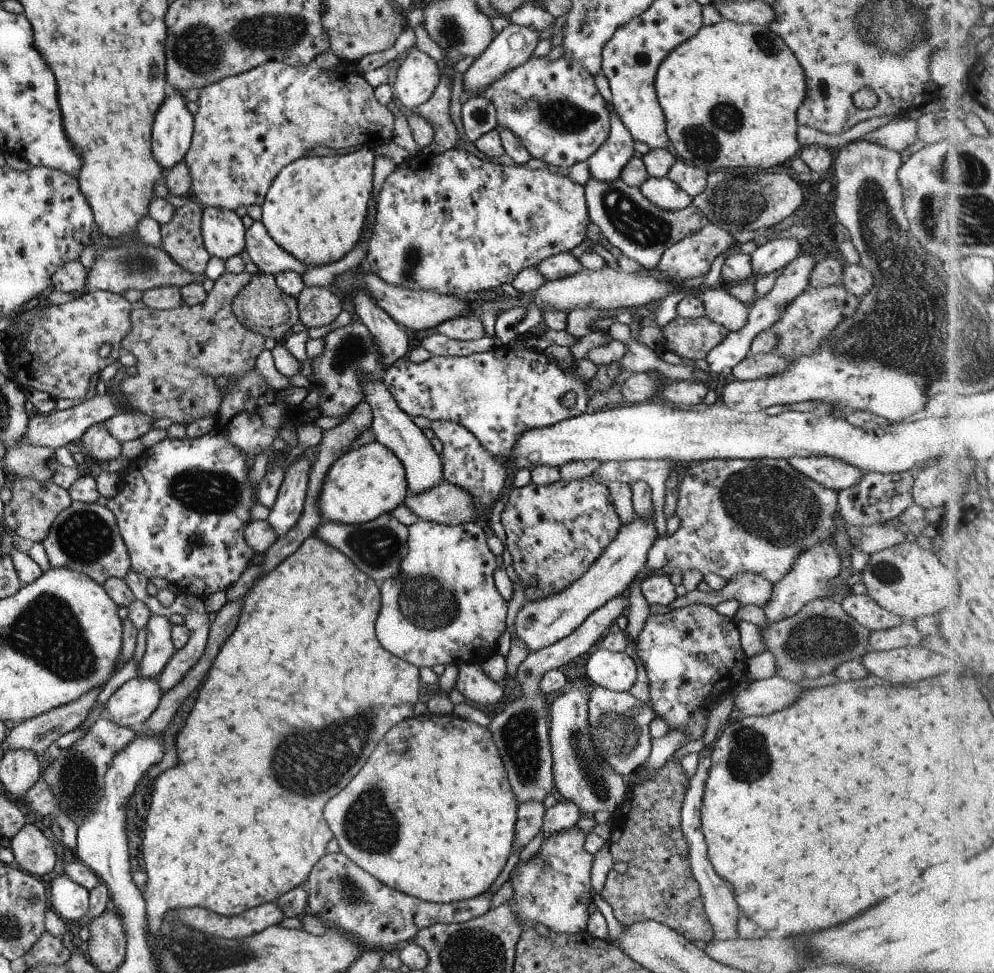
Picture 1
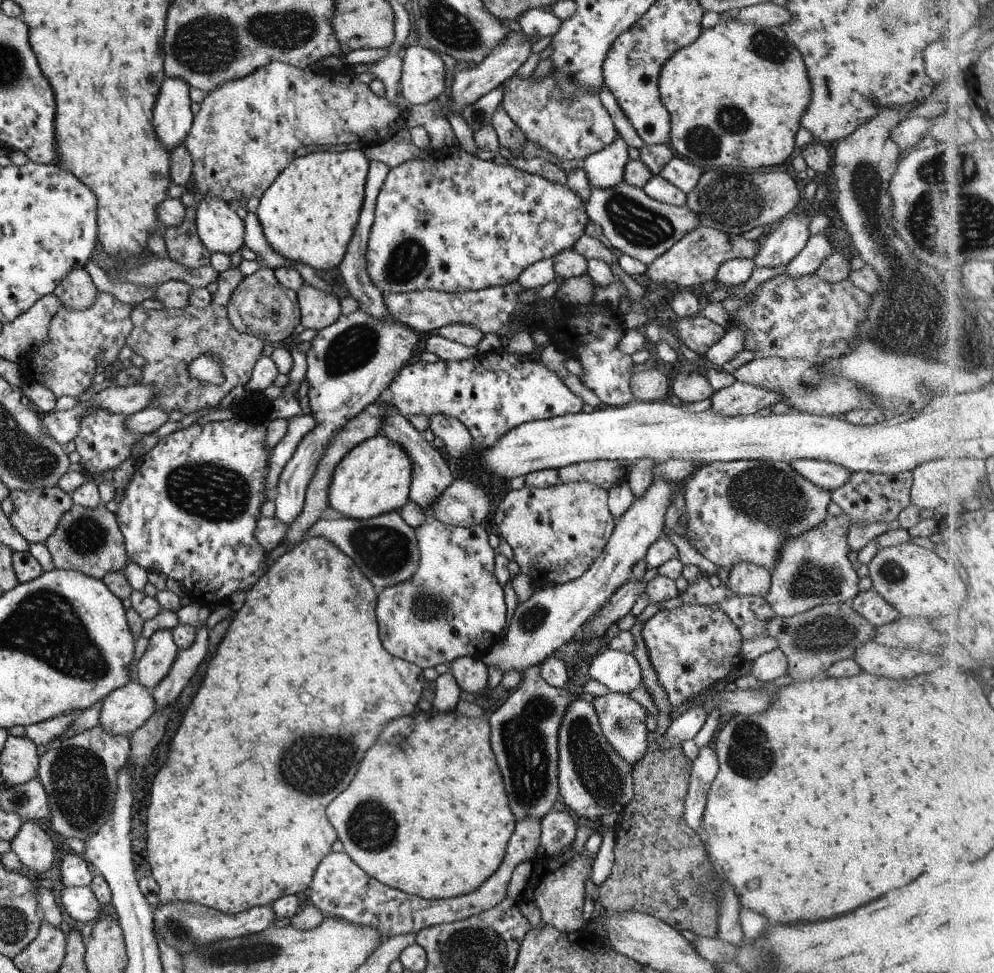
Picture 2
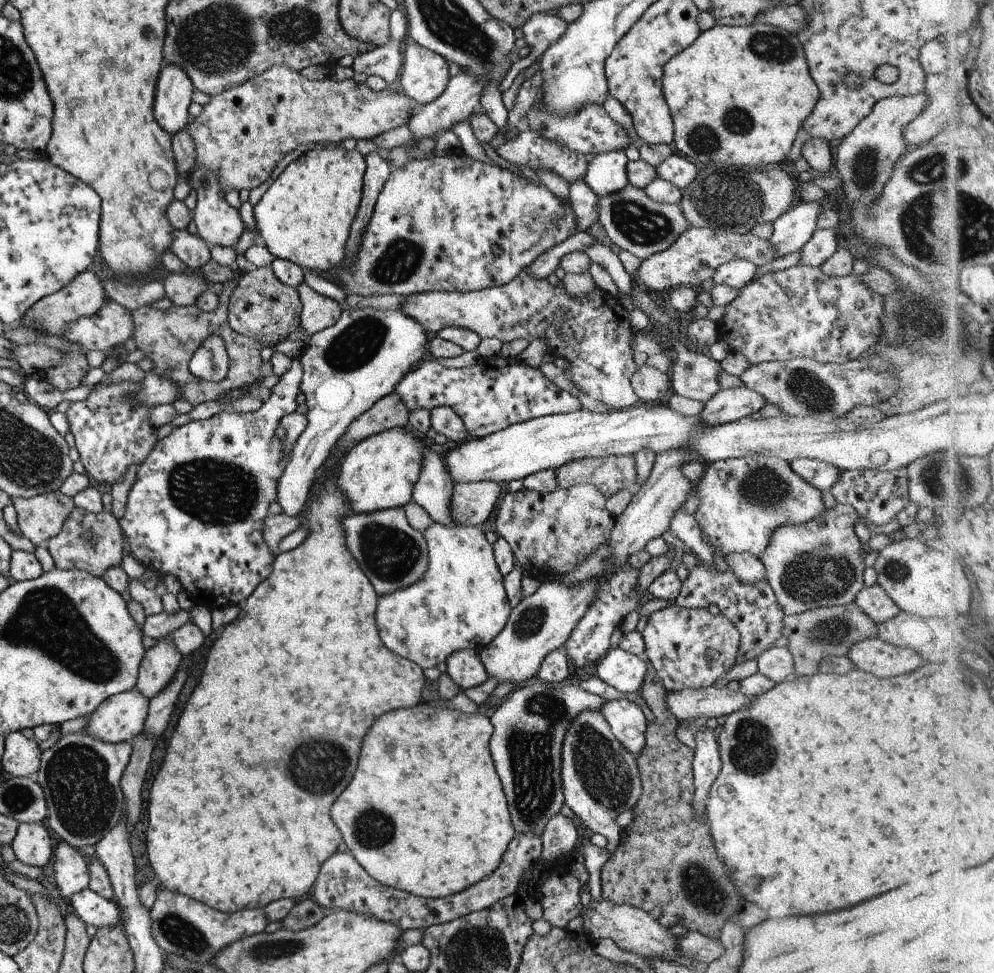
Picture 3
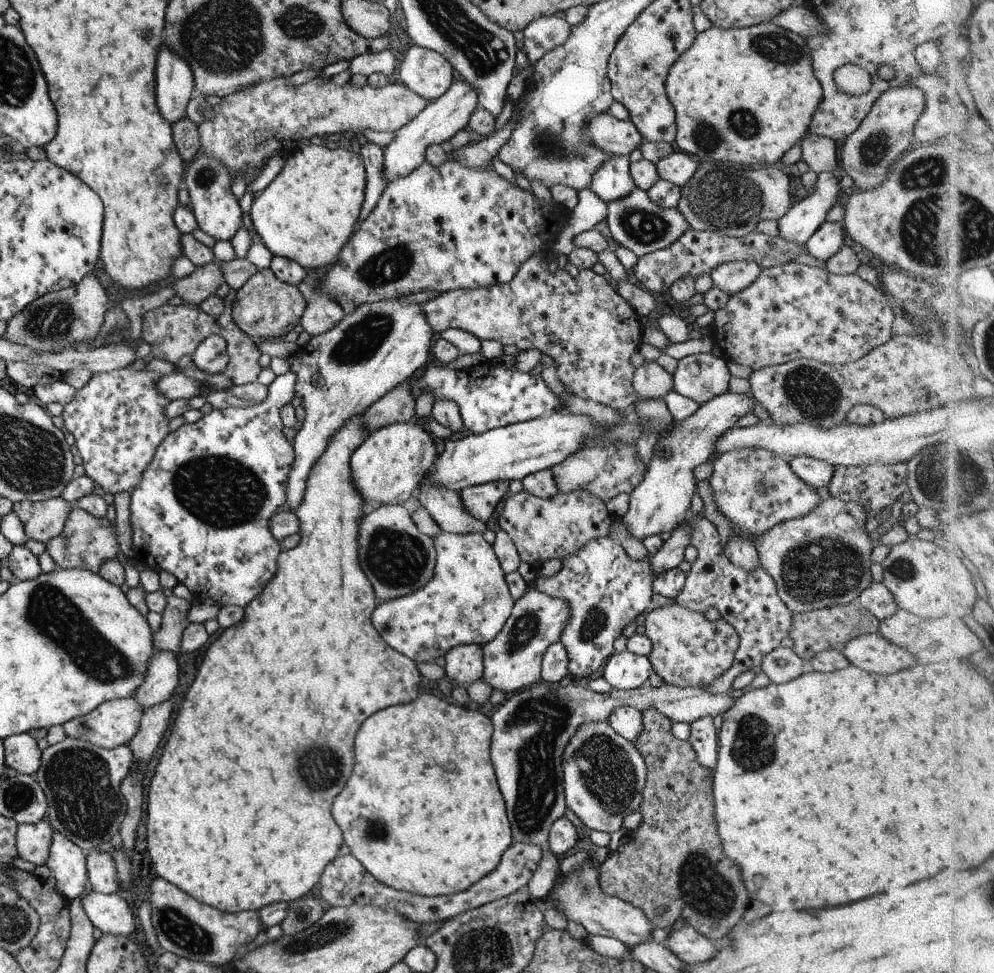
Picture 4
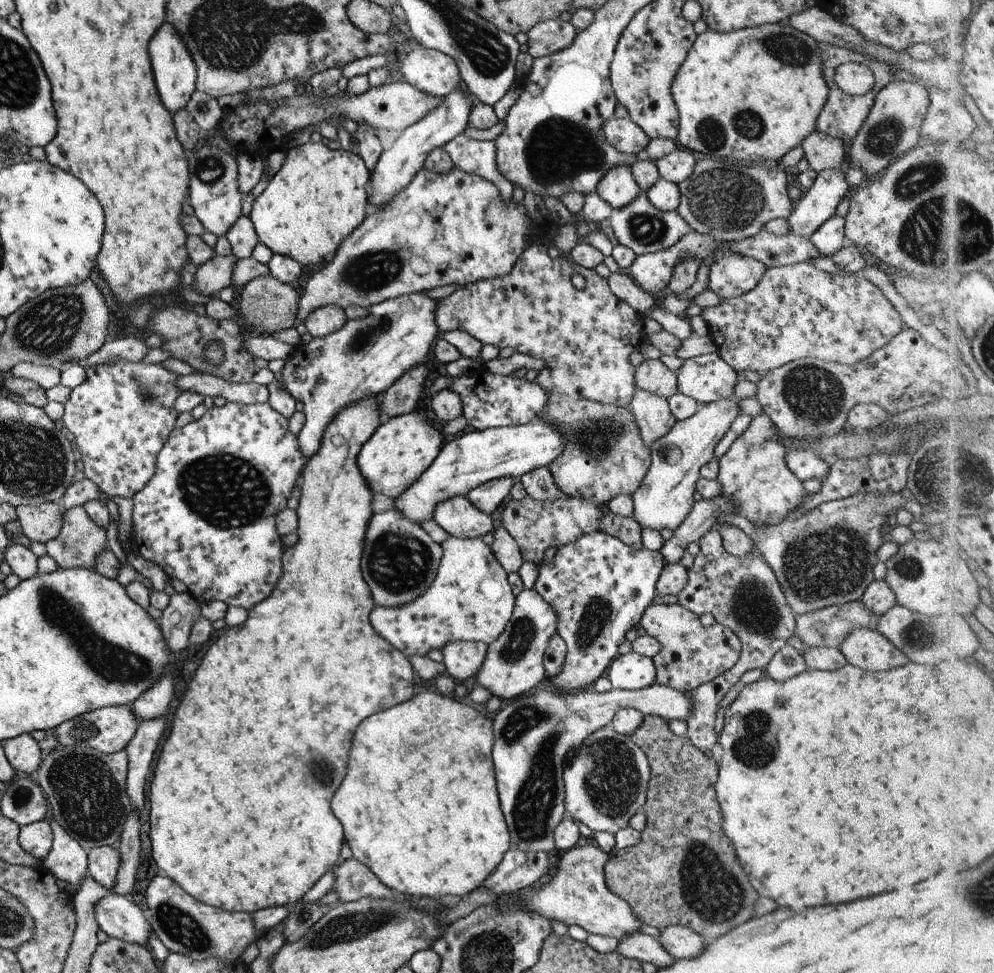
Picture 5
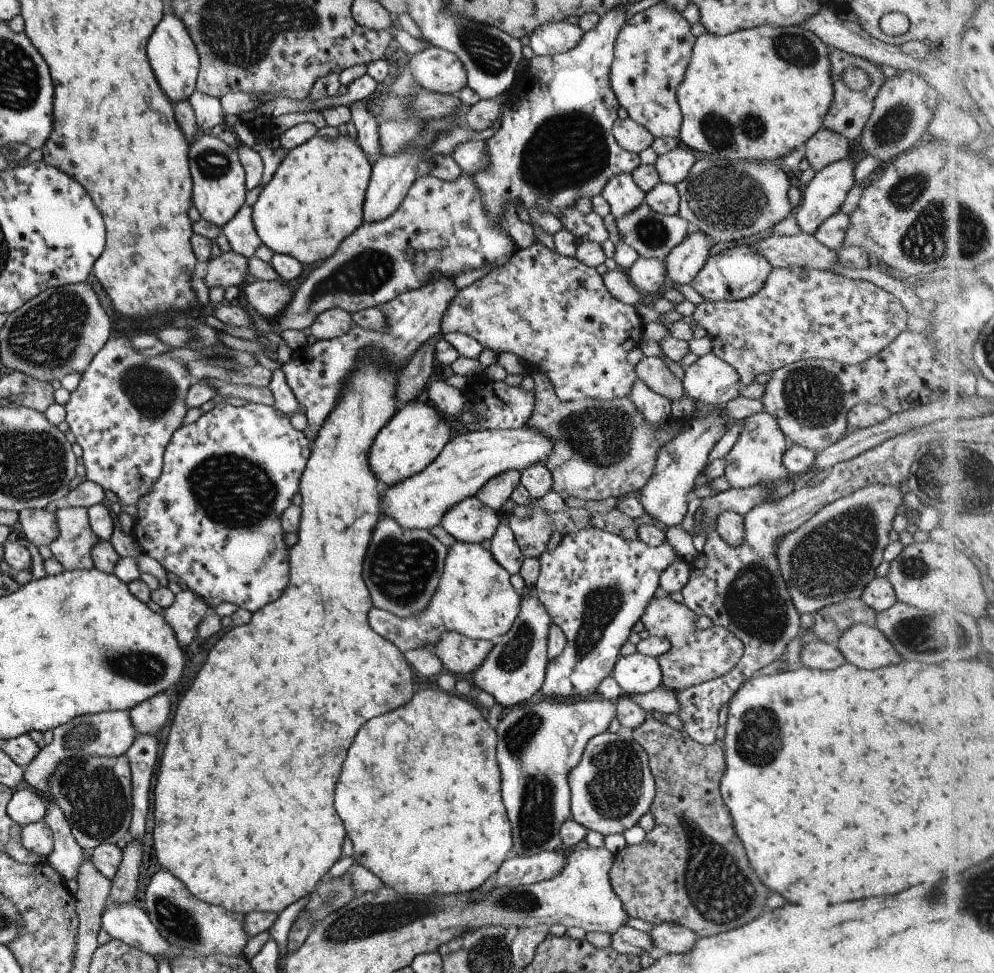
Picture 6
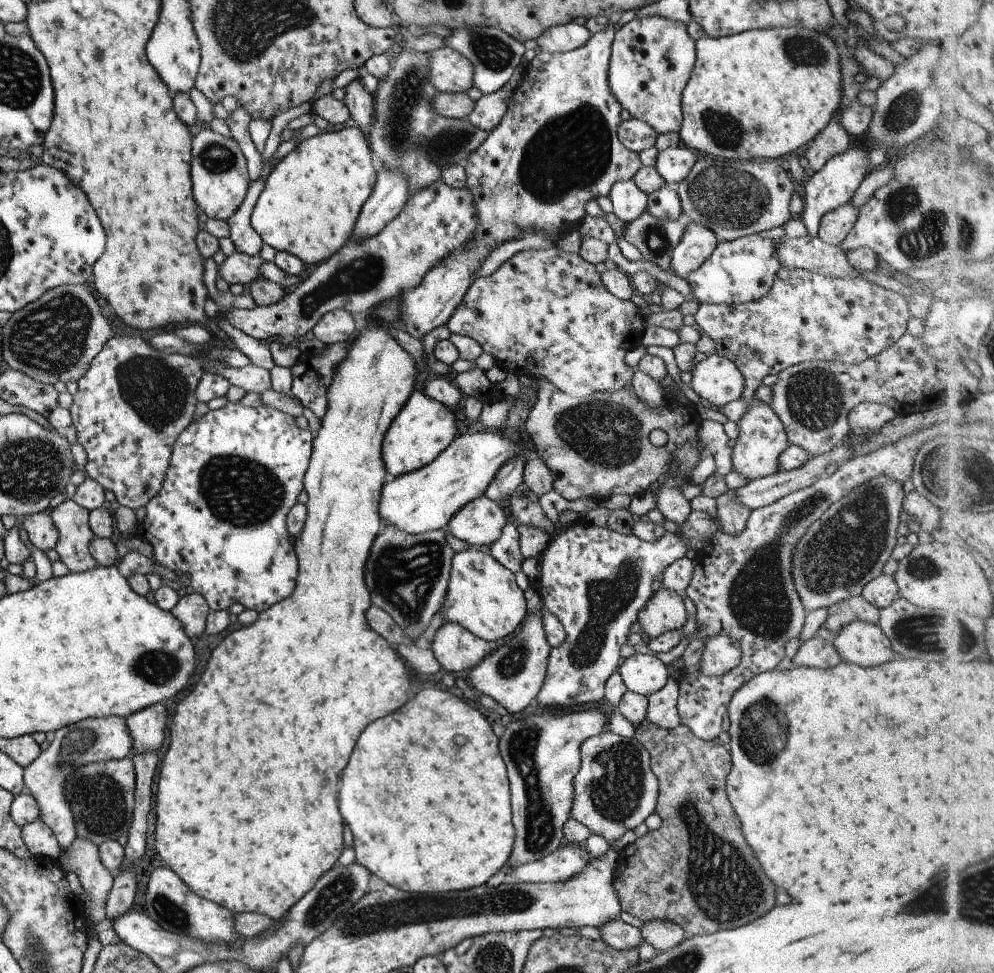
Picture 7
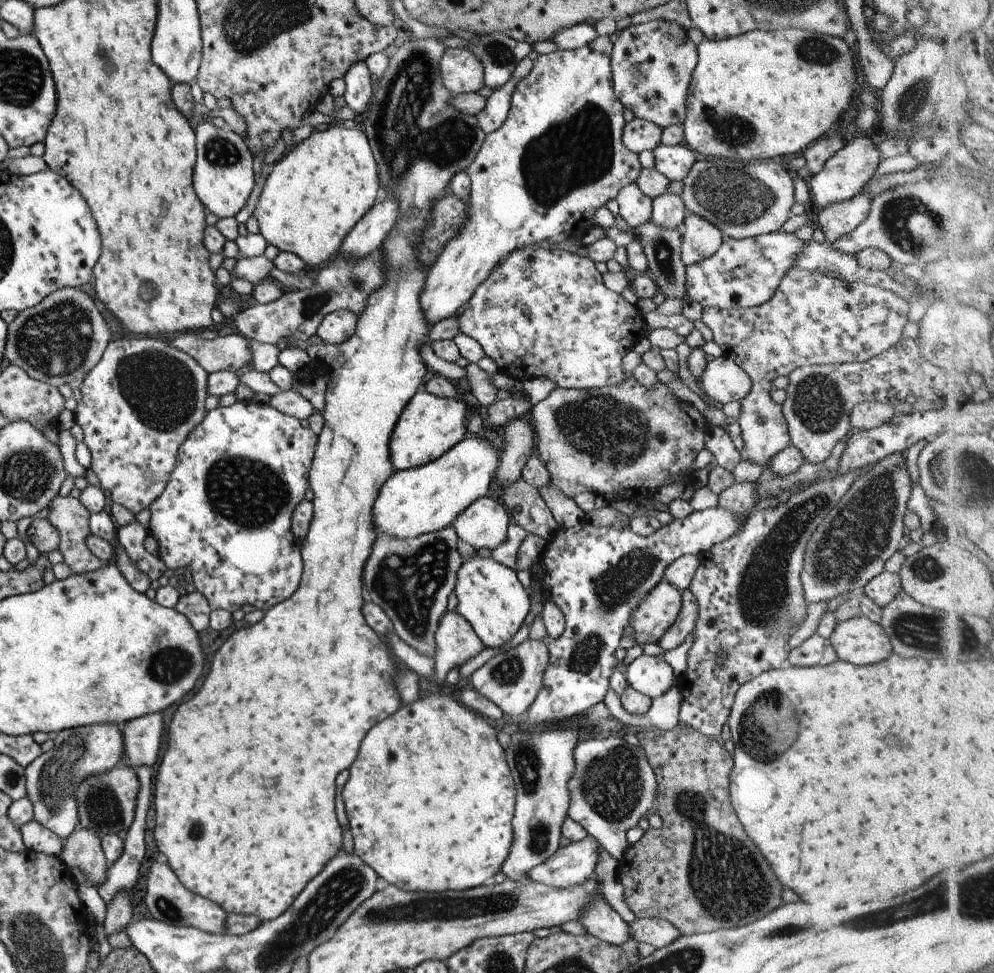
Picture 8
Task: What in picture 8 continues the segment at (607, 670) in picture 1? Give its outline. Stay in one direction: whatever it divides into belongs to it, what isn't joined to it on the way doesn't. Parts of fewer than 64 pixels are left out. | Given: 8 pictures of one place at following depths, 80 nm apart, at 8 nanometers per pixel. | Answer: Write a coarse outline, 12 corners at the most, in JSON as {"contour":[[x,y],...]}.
{"contour":[[637,656],[621,667],[627,685],[650,699],[676,684],[669,664]]}

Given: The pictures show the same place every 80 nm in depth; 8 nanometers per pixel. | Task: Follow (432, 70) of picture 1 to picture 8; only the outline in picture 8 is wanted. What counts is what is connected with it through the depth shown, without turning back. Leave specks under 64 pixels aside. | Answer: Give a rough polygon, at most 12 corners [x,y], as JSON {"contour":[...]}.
{"contour":[[446,48],[439,59],[443,86],[477,93],[482,62],[469,50]]}

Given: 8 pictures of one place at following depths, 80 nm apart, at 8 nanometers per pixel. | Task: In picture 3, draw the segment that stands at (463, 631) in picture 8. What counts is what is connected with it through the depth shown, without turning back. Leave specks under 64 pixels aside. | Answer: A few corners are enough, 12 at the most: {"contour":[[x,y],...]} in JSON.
{"contour":[[456,650],[444,662],[461,691],[488,677],[478,651]]}

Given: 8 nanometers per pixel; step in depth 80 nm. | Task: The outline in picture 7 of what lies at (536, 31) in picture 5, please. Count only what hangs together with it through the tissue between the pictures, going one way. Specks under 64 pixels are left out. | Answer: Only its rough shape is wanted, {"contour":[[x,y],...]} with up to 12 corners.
{"contour":[[571,21],[543,31],[537,51],[564,53],[583,46],[592,34]]}

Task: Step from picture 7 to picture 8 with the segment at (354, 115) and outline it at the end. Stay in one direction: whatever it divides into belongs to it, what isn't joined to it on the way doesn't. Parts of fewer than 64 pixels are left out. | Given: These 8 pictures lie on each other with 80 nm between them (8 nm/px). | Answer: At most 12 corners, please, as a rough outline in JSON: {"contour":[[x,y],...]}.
{"contour":[[364,61],[342,78],[342,99],[361,118],[373,85]]}

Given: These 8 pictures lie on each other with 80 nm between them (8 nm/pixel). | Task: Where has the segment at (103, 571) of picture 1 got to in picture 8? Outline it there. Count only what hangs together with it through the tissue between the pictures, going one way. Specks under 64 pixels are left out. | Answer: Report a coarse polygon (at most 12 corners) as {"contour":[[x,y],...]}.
{"contour":[[64,492],[48,504],[58,550],[73,575],[103,565],[84,540],[88,510]]}

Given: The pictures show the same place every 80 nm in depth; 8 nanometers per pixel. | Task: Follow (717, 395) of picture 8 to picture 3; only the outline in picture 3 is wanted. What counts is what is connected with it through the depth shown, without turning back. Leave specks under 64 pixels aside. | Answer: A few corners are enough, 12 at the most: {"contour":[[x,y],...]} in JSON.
{"contour":[[673,344],[671,392],[704,404],[720,362]]}

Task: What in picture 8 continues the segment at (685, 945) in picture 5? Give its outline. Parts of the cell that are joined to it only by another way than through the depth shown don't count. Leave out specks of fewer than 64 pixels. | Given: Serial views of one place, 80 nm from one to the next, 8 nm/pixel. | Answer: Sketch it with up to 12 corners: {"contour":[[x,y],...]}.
{"contour":[[634,917],[628,934],[635,942],[666,947],[679,936],[661,917]]}

